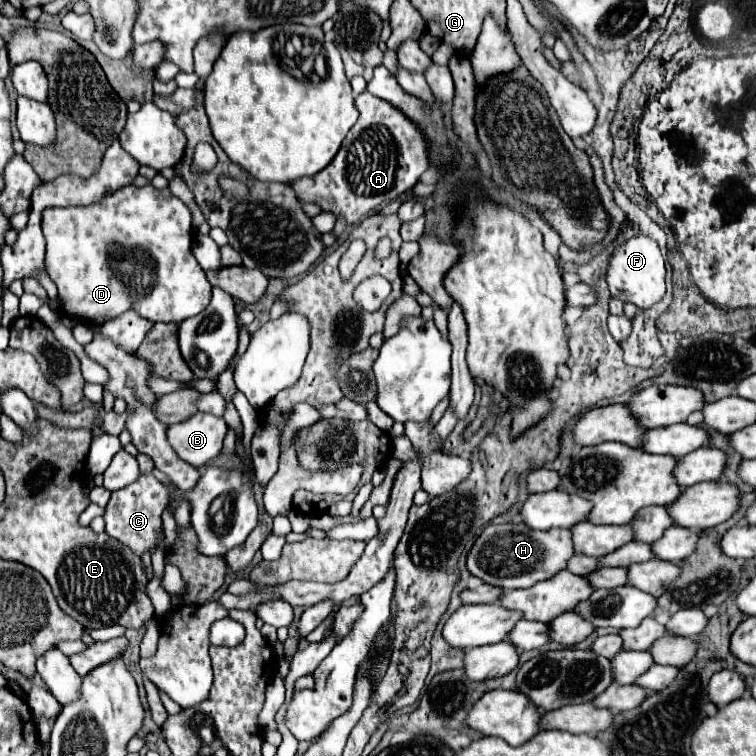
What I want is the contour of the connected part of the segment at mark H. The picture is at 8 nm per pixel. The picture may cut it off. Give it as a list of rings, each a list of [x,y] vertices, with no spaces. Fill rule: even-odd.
[[[503,523],[503,525],[487,525],[487,529],[481,533],[481,537],[467,553],[465,563],[471,575],[479,577],[487,585],[495,585],[507,591],[531,587],[539,581],[553,577],[555,573],[565,569],[571,555],[573,543],[569,529],[535,531],[523,523]]]

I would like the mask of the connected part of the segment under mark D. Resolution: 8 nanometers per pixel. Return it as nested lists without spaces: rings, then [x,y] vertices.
[[[127,185],[121,187],[115,193],[105,195],[105,199],[85,205],[85,207],[55,207],[55,209],[45,209],[43,211],[43,235],[47,241],[47,255],[45,255],[45,271],[51,277],[51,281],[57,285],[59,289],[59,297],[57,297],[57,309],[63,315],[75,317],[83,323],[107,323],[111,319],[117,319],[119,315],[123,315],[125,311],[137,311],[137,315],[143,315],[143,319],[149,319],[153,323],[157,321],[165,321],[165,323],[181,323],[189,317],[195,317],[197,313],[201,313],[209,301],[211,301],[211,283],[205,277],[205,271],[201,269],[201,265],[197,263],[193,249],[191,249],[191,231],[193,231],[193,217],[189,207],[175,197],[169,189],[155,189],[153,185],[145,185],[145,187],[135,187],[135,185]]]

